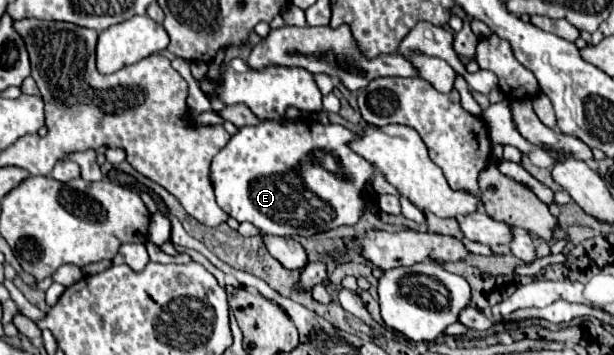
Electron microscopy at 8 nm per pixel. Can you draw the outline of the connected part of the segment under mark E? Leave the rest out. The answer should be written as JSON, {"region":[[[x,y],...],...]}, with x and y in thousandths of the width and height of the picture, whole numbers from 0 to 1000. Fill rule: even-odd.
{"region":[[[490,335],[490,341],[425,341],[422,352],[402,352],[393,358],[376,397],[347,442],[347,515],[350,515],[350,555],[357,583],[383,611],[389,628],[396,623],[409,623],[422,651],[438,656],[438,662],[464,662],[464,668],[510,668],[516,656],[536,651],[536,645],[549,645],[555,634],[578,634],[585,623],[585,611],[594,594],[594,561],[591,561],[591,538],[604,504],[607,470],[601,470],[601,459],[594,459],[594,448],[588,448],[578,425],[572,425],[568,414],[568,392],[578,392],[581,380],[572,375],[568,363],[555,358],[555,352],[523,352],[513,335]]]}

